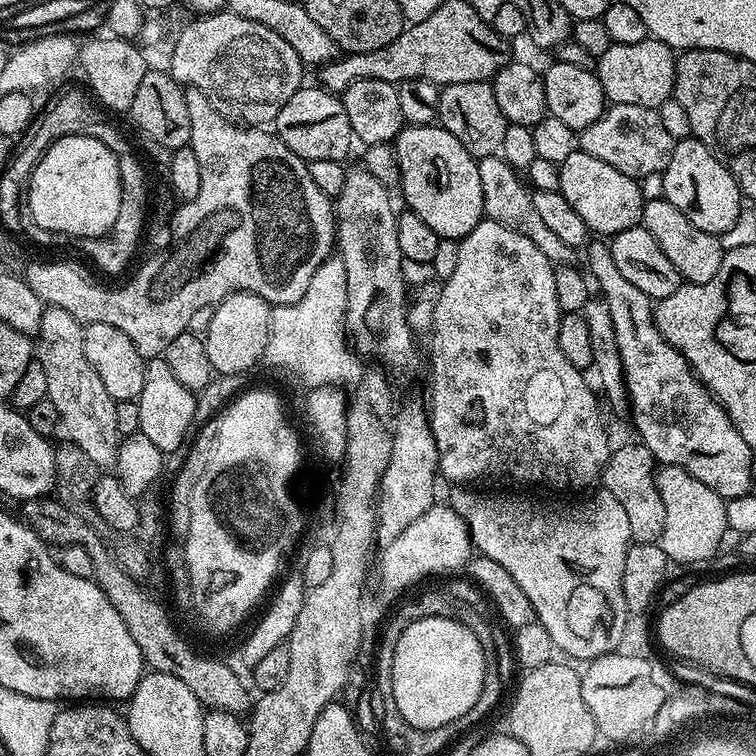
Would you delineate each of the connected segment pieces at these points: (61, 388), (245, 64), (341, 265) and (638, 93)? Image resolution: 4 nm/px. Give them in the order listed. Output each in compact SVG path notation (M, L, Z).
M47 305L43 312L40 332L36 342L36 358L42 362L43 370L46 371L47 399L54 402L59 412L61 429L66 430L67 436L77 448L84 454L89 455L90 460L98 468L113 467L117 460L117 450L120 448L122 437L118 434L115 425L116 401L110 398L106 391L106 386L102 383L102 378L95 373L93 366L87 361L86 350L83 349L82 334L84 327L73 315L67 314L61 307Z
M221 10L192 18L181 30L172 48L170 71L178 83L206 94L219 112L235 118L241 125L264 126L267 120L268 123L275 121L281 106L305 83L306 66L286 43L286 38L278 38L274 30L266 30L266 26L250 22L250 18L238 18L238 14Z
M333 254L314 270L314 278L310 278L310 286L306 286L302 298L293 304L277 304L272 308L263 363L289 372L294 379L308 384L309 389L321 384L355 386L360 380L362 365L350 347L345 318L346 262L342 262L339 254Z
M651 38L629 44L611 44L606 54L598 57L596 77L604 91L605 101L659 109L662 102L673 99L677 53L668 44Z

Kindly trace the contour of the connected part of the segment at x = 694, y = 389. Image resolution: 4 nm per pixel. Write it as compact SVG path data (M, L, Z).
M593 239L587 245L587 252L587 271L595 287L596 284L600 287L599 295L606 306L610 306L614 338L618 338L618 354L622 354L624 381L628 387L630 417L640 435L637 436L639 443L645 444L661 465L676 464L685 468L725 501L749 495L753 491L754 464L750 446L746 446L724 407L708 393L708 387L697 378L684 355L670 346L656 329L654 301L614 266L614 258L610 258L603 239Z

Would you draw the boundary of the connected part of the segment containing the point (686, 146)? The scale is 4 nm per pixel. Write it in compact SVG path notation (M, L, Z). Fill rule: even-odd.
M689 138L677 140L673 143L670 162L665 166L663 199L669 200L698 230L706 230L710 234L719 236L730 230L734 222L738 222L742 211L742 197L740 187L730 170L702 141Z

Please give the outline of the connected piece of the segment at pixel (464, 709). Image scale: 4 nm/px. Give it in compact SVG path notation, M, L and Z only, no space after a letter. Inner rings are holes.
M452 616L411 620L394 646L392 693L398 714L412 728L441 728L463 720L482 694L485 675L483 646L461 620Z

